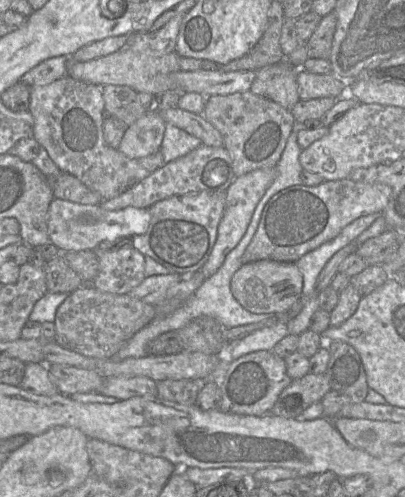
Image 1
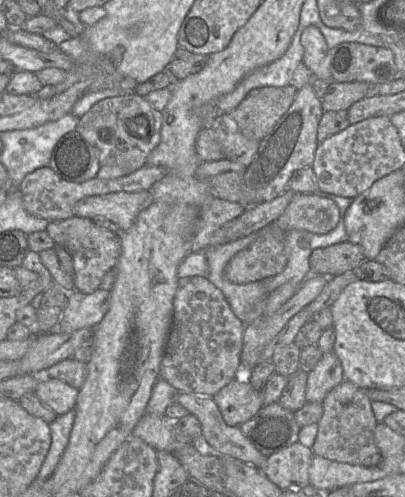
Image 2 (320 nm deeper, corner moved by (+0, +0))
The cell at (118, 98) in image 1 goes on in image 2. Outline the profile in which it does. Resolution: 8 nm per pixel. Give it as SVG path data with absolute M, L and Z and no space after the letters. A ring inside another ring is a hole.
M134 93L100 100L79 118L76 131L95 149L101 166L118 166L129 174L147 164L150 153L160 142L162 119L162 112L153 109L144 97Z

